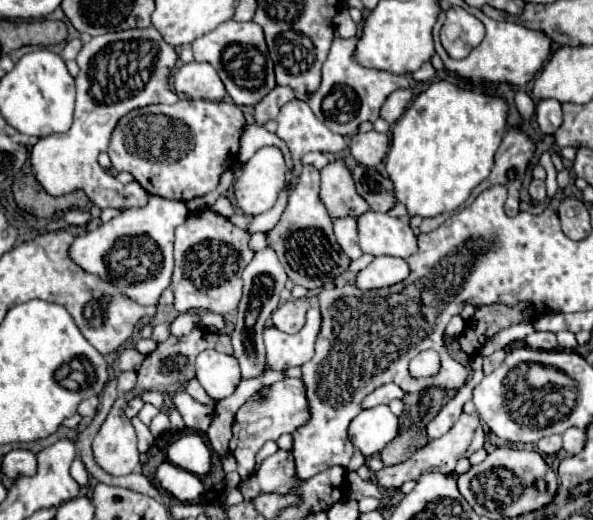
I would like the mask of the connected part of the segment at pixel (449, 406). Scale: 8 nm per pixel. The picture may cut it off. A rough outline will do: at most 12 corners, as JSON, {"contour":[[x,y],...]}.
{"contour":[[466,383],[428,423],[428,437],[442,437],[460,417],[462,405],[472,397]]}

